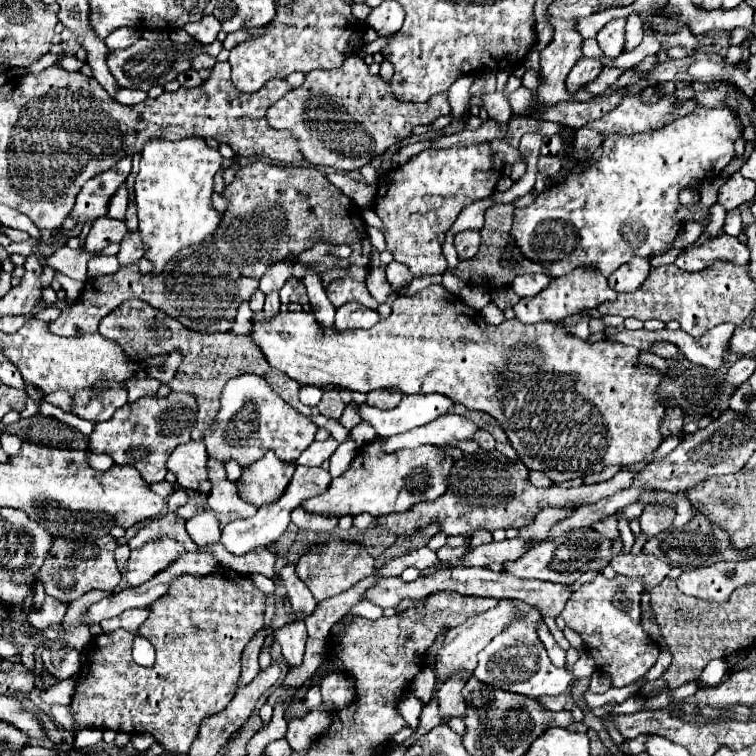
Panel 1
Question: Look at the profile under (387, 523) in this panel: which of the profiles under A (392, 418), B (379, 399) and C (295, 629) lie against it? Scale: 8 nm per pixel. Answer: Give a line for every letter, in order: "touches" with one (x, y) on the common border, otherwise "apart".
A: apart
B: apart
C: apart

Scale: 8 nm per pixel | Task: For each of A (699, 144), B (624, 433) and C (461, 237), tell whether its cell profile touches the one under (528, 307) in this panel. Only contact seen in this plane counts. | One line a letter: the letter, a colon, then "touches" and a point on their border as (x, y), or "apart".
A: touches (581, 267)
B: touches (536, 322)
C: apart

